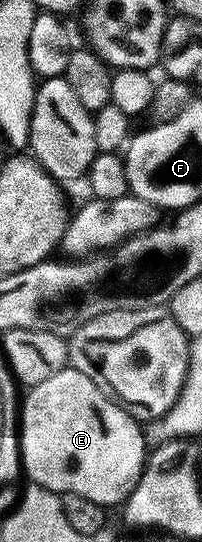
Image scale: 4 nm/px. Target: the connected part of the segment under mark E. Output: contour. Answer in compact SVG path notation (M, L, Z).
M73 367L61 369L56 375L44 379L44 383L33 386L27 393L30 394L27 397L25 394L20 405L20 465L21 468L22 465L26 468L27 475L31 477L29 480L33 484L43 485L44 488L50 489L53 493L59 495L75 493L76 495L84 495L84 499L92 499L92 503L100 503L107 507L121 506L129 497L131 491L137 487L138 480L142 477L142 470L148 460L148 444L143 426L135 418L131 417L125 409L120 408L116 402L103 395L100 387L96 387L96 383L92 383L92 379L88 379L88 375L84 375L79 369Z

